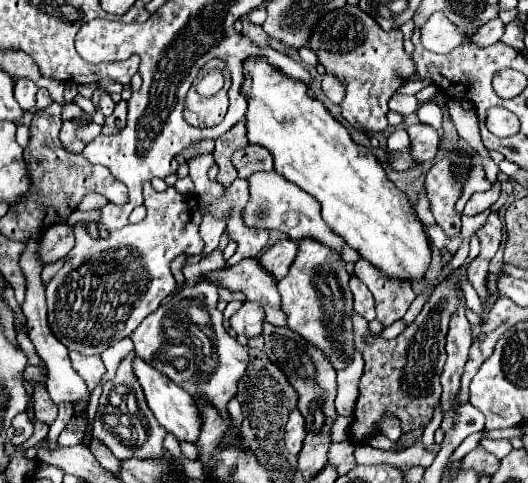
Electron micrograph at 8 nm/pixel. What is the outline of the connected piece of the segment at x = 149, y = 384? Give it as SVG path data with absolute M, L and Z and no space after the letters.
M134 356L134 362L132 362L132 368L134 368L134 374L146 394L146 402L148 402L148 408L154 412L154 416L158 418L158 422L168 430L172 432L178 440L188 440L188 442L196 442L198 434L200 434L200 414L194 406L194 400L190 398L188 392L184 392L178 384L174 384L172 380L168 380L160 370L156 370L154 366L150 366L148 362L144 362L140 356Z

